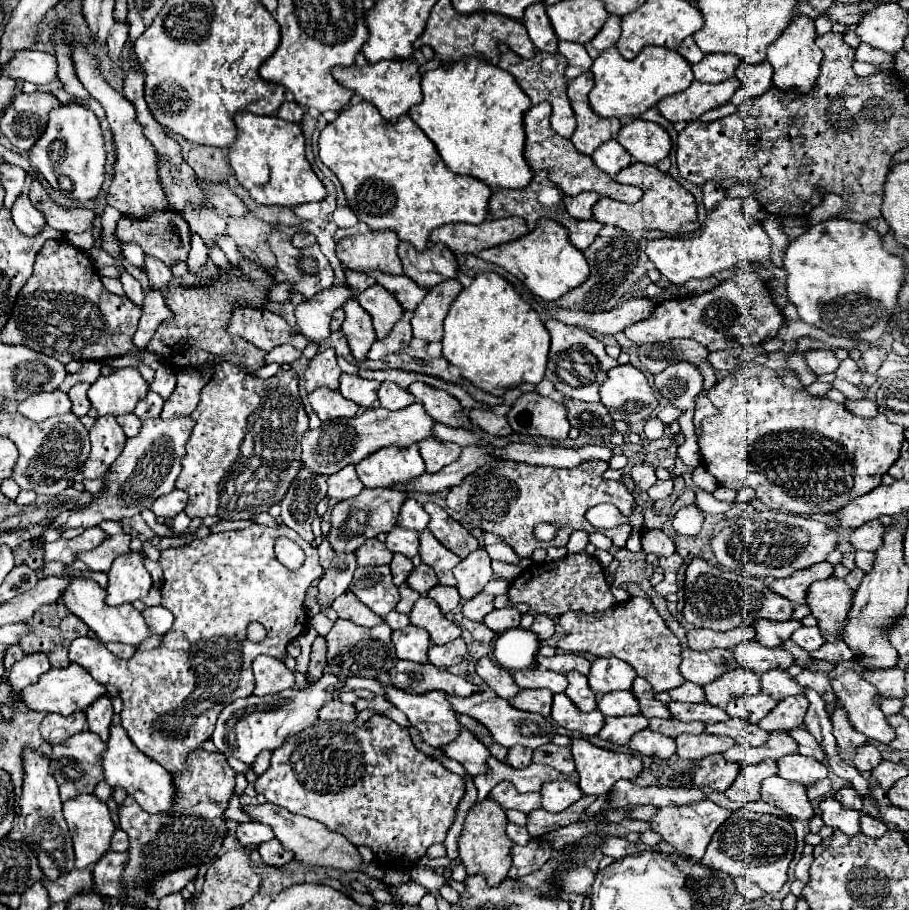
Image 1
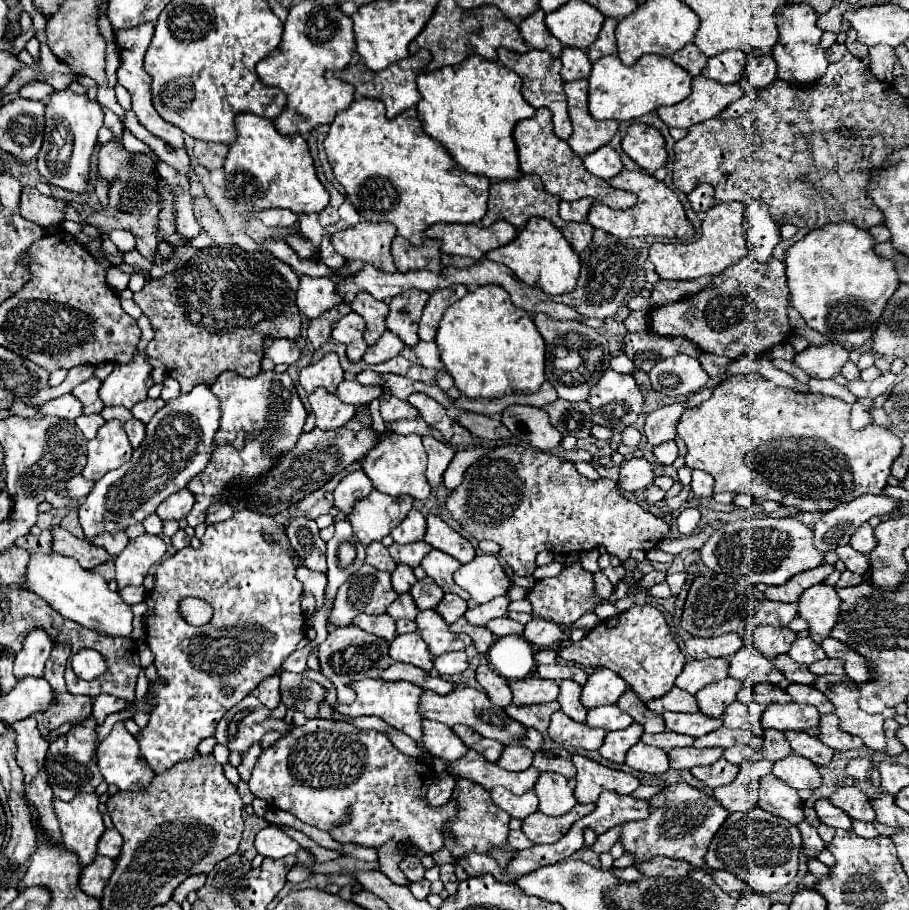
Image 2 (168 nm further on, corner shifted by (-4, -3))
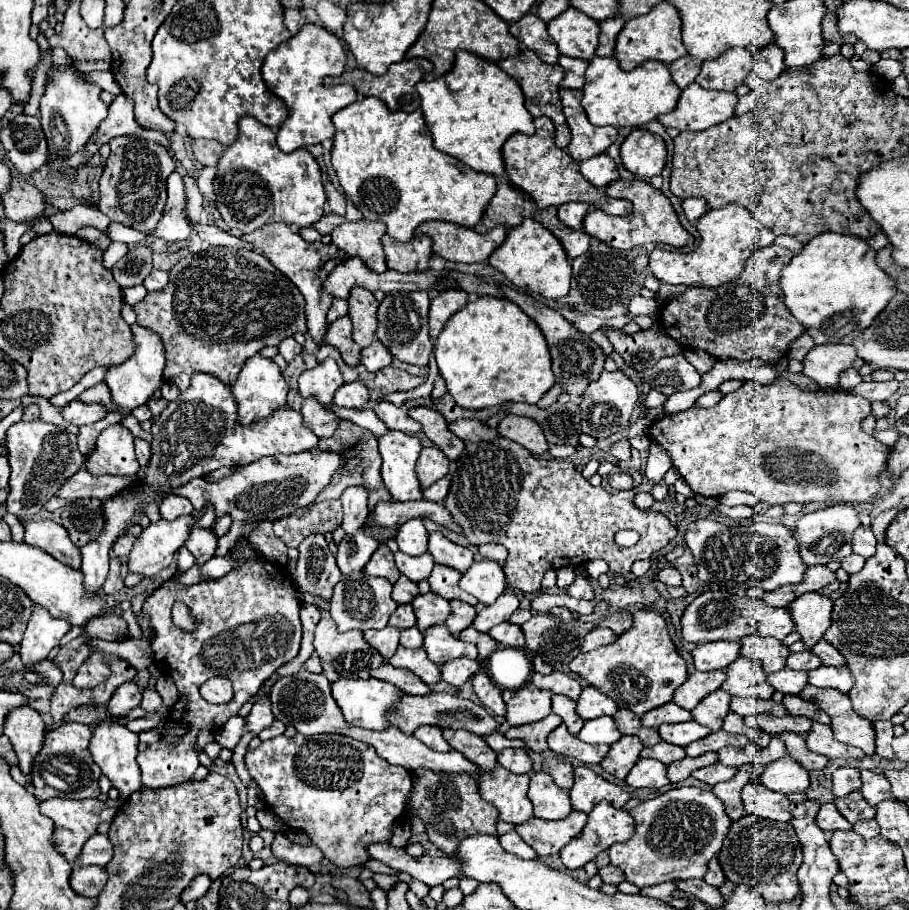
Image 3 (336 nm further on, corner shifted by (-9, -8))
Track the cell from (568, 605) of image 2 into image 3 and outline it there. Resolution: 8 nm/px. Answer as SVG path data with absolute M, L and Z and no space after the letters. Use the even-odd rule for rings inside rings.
M577 576L575 582L567 588L567 594L573 598L583 598L583 600L593 600L593 586L589 582L589 576Z

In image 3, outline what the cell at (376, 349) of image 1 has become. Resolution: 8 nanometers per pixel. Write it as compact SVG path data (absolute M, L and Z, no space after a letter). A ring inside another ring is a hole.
M377 340L361 350L361 364L367 368L367 372L377 372L377 370L389 366L391 360L393 360L393 356Z

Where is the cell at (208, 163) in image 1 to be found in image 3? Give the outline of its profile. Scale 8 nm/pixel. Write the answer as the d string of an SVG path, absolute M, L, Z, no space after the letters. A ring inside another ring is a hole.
M193 140L191 142L191 152L197 162L203 166L217 166L219 156L225 152L225 146L219 144L217 140Z

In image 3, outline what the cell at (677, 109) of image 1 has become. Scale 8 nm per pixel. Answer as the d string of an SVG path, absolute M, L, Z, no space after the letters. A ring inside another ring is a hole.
M689 84L679 100L675 110L671 110L669 114L661 114L657 120L667 128L673 126L677 130L707 130L711 126L717 126L729 118L735 116L735 104L737 104L737 94L735 92L721 92L721 90L705 90L699 84Z

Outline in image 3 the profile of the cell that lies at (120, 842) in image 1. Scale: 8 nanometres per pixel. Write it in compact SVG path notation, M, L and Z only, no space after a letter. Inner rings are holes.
M105 834L91 836L85 842L81 856L77 858L77 866L105 866L111 860L111 852L113 852L113 848Z

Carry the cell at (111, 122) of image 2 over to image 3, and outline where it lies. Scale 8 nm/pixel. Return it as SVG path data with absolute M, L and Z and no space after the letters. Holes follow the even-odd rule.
M117 136L109 140L109 146L111 154L99 180L99 210L113 222L119 222L127 228L151 232L163 214L163 206L167 200L165 184L167 176L175 170L175 160L165 146L151 140L141 140L141 144L133 144L131 136Z

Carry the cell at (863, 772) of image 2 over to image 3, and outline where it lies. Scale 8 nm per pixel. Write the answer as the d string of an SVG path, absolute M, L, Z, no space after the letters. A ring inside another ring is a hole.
M849 766L837 768L831 774L831 778L833 778L833 794L837 798L847 796L847 794L851 794L851 792L861 788L861 780L859 780L859 770L857 768L849 768Z

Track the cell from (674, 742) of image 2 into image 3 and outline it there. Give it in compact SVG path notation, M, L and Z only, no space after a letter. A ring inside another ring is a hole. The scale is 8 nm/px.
M659 742L659 744L651 746L651 748L643 748L641 758L655 758L655 760L663 762L665 766L669 766L671 762L677 762L677 760L685 758L685 750L681 746L675 746L675 744Z

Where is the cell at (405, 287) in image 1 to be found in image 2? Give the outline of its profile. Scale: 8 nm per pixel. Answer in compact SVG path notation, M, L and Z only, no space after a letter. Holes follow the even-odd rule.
M408 289L406 293L396 295L390 301L390 315L386 319L386 327L392 333L396 333L400 339L404 339L408 347L414 347L420 341L416 331L428 297L430 295L426 291Z

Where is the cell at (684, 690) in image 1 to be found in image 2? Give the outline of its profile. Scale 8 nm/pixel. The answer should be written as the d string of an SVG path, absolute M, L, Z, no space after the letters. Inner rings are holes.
M674 687L668 695L660 697L660 699L654 699L654 701L648 701L646 703L648 709L656 711L658 715L662 715L664 711L680 711L680 713L696 713L700 711L698 709L698 703L696 703L696 697L680 687Z

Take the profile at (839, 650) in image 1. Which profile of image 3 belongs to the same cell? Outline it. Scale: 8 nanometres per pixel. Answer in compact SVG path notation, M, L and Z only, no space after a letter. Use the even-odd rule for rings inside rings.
M819 666L809 672L809 682L817 688L835 688L835 690L847 694L853 686L853 676L847 666L843 666L843 668Z

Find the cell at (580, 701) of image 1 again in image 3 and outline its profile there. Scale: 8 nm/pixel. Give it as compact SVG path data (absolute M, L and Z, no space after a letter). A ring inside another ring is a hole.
M551 696L551 702L553 702L551 704L551 710L557 716L561 716L563 724L567 726L567 730L571 734L577 734L581 730L581 726L583 726L583 720L579 720L579 716L575 712L575 702L573 700L567 700L565 696Z

